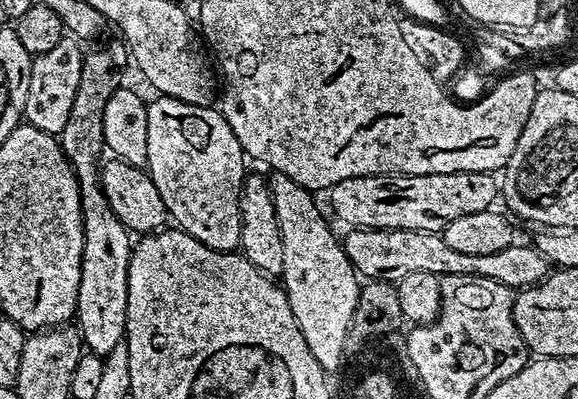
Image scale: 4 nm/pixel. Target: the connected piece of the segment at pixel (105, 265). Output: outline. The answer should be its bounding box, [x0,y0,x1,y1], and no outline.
[58,42,134,358]

